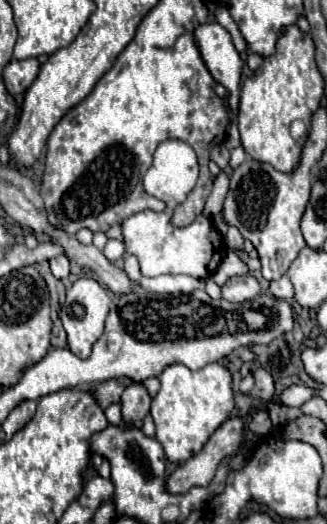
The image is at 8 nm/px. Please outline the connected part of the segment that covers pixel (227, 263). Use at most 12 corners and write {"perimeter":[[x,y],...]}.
{"perimeter":[[234,253],[224,255],[211,275],[223,286],[225,280],[249,272],[245,263]]}

